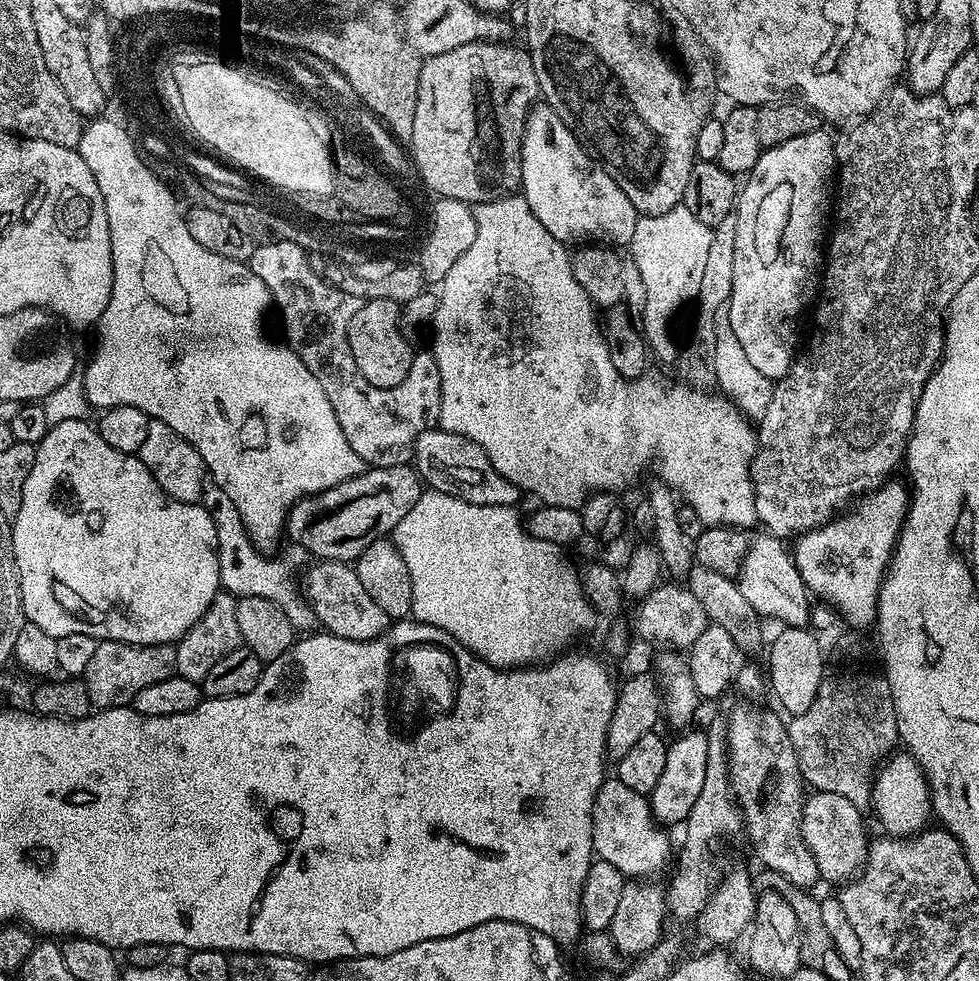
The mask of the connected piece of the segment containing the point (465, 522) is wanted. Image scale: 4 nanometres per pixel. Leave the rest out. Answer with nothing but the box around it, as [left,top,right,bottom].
[394,490,594,668]

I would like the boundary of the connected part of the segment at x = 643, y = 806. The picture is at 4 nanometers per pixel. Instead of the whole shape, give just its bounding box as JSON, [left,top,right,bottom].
[592,779,668,878]

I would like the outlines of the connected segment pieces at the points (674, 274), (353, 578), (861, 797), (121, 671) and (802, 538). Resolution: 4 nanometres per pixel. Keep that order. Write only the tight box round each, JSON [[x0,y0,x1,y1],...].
[[630,206,712,360],[306,560,390,640],[787,672,901,809],[83,640,176,709],[794,478,910,629]]

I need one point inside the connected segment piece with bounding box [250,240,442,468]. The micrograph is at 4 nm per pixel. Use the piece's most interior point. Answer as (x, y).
(382, 424)

